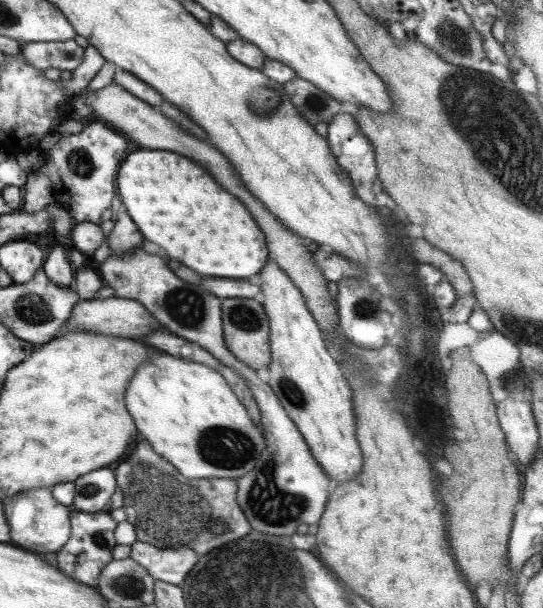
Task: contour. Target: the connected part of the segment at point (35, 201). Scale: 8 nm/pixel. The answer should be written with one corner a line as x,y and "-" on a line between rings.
44,168
30,172
26,176
26,182
22,188
23,203
20,211
32,214
52,205
54,199
52,199
50,185
51,179
44,174

